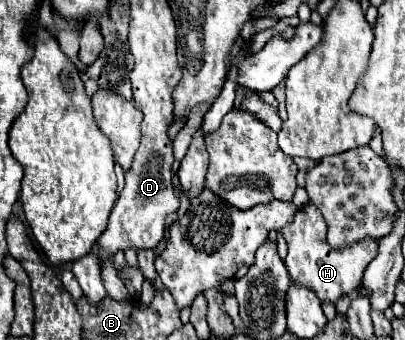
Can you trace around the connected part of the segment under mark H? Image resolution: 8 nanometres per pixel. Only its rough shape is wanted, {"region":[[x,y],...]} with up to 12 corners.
{"region":[[312,202],[284,226],[292,284],[338,302],[378,254],[372,238],[326,244]]}

